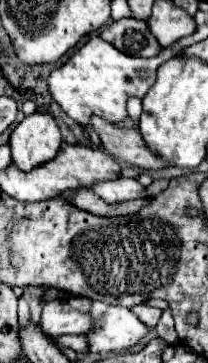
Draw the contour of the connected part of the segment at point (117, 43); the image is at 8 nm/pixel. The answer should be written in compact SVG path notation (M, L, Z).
M122 18L118 22L112 22L102 30L100 36L128 56L152 58L158 56L162 50L158 40L148 30L146 20L138 20L138 18Z

